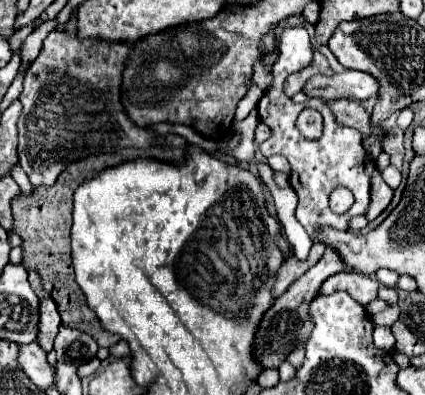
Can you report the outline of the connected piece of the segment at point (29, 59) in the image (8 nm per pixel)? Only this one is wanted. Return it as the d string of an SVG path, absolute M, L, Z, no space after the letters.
M51 19L51 21L45 21L41 27L37 27L21 45L21 75L27 73L29 65L33 63L33 59L37 57L39 49L41 49L41 41L59 25L57 19Z

